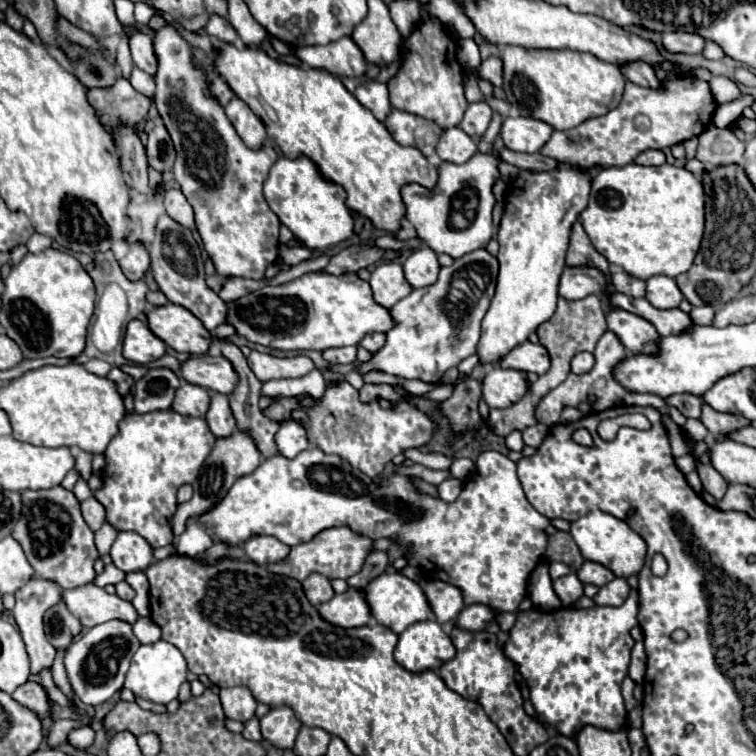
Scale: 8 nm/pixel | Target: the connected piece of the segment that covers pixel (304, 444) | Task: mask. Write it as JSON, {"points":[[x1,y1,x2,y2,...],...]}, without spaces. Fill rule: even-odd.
{"points":[[288,421,288,423,282,423,278,433,274,435,274,441,276,441,276,447,278,447,278,453,286,459,294,459,300,451,308,449,310,443,306,441,306,429,302,429,298,423,294,421]]}

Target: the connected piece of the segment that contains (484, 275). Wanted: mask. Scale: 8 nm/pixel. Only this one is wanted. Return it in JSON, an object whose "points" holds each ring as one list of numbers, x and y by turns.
{"points":[[486,249,470,251,454,259,450,267,442,267,434,285,414,289,390,309,398,325,386,333,386,345,372,357,372,361,362,363,358,373,384,371,404,379,438,383,446,369,456,367,462,359,474,355,482,319,494,297,496,277,498,259]]}

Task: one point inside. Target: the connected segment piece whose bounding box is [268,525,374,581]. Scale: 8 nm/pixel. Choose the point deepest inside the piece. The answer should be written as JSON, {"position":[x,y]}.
{"position":[337,553]}

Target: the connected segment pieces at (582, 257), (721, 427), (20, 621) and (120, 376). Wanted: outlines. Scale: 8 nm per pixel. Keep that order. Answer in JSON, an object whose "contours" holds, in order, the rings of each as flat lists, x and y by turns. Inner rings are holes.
{"contours":[[[580,221,572,225,570,245,566,251,566,265,598,265,608,273,608,261,594,249]],[[702,403,700,421,706,425,706,429,712,433,712,437,716,441,724,441,726,439,726,437,718,437,718,433,726,433,726,429,738,429,738,425,750,425,750,421,746,417,714,411,708,403]],[[30,579,22,589,18,589,16,593,16,607,14,607,14,619,16,619,16,625,24,637,24,643,26,643,26,651,30,655,30,673,32,675,40,675,40,671,44,669,50,669,52,663,54,663,54,657,56,657,56,649,48,643,46,635,44,635,44,623,42,623,42,617,46,613,46,609,50,609,50,605,56,605,60,601,58,597,60,589,58,585,50,585,50,581,38,581,38,579]],[[114,367,114,369,108,373,108,379,116,383,116,389,118,389,118,393,120,393,122,397,124,397,124,395,132,389,132,385,134,385,134,379,132,379,130,375,122,373,118,367]]]}

